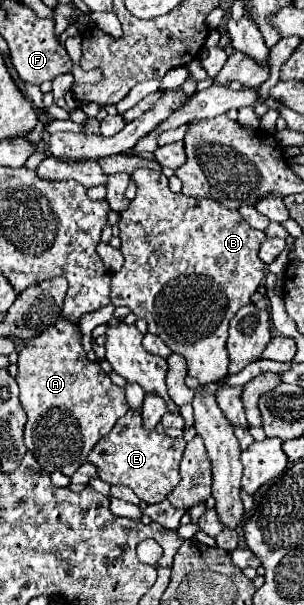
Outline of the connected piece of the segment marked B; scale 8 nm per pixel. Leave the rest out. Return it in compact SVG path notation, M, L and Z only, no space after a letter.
M137 169L133 175L137 185L137 197L121 213L119 237L125 263L111 279L111 303L125 305L137 317L149 323L149 331L165 341L173 353L181 353L187 359L189 375L199 379L201 385L215 383L227 377L227 329L235 313L251 303L251 293L257 291L265 277L265 263L259 259L259 245L265 241L265 233L257 231L245 221L237 209L227 209L219 201L187 197L169 189L167 177L159 171Z

